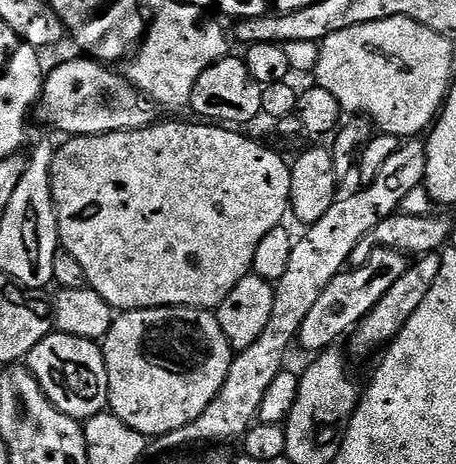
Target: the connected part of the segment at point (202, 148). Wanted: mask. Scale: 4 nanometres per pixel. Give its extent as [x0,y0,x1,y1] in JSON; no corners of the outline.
[51,122,291,310]

